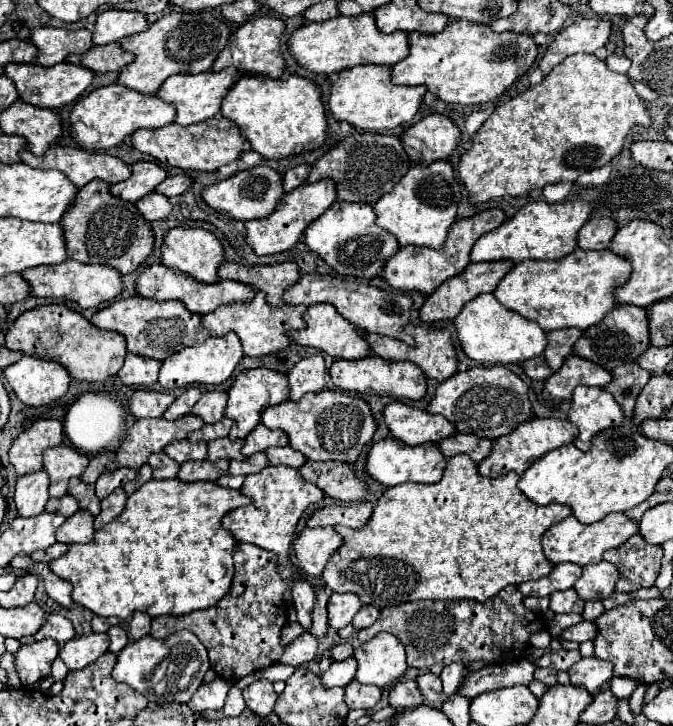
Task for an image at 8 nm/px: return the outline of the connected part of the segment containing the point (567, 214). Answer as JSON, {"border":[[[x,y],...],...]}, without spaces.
{"border":[[[533,201],[527,203],[515,217],[507,219],[501,227],[493,229],[489,235],[477,239],[471,251],[471,261],[501,261],[511,259],[513,263],[521,263],[525,259],[561,259],[577,249],[577,231],[589,219],[593,207],[587,201]]]}

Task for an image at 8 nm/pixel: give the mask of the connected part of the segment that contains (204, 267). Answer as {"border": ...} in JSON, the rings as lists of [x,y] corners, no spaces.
{"border":[[[175,227],[169,229],[165,233],[165,241],[163,241],[163,265],[179,269],[183,273],[189,273],[191,277],[195,277],[197,281],[203,283],[217,283],[219,281],[219,267],[225,261],[225,251],[223,245],[219,243],[219,239],[207,231],[207,229],[183,229],[183,227]]]}

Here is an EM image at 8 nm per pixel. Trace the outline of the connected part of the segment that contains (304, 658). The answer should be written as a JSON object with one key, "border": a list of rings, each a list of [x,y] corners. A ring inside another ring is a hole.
{"border":[[[303,633],[301,637],[297,637],[295,641],[291,641],[285,647],[285,653],[281,655],[279,663],[299,667],[299,665],[315,659],[315,655],[317,655],[317,639],[309,633]]]}

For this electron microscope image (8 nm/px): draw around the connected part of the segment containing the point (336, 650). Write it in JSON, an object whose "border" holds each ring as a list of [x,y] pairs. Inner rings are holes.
{"border":[[[347,641],[347,643],[335,645],[335,647],[331,649],[331,655],[333,655],[333,661],[345,661],[345,659],[353,657],[353,651],[355,651],[355,647]]]}

